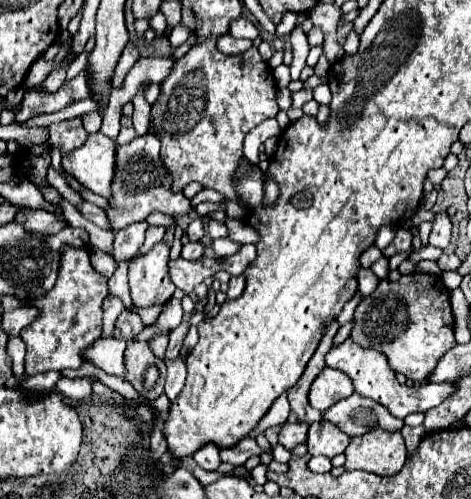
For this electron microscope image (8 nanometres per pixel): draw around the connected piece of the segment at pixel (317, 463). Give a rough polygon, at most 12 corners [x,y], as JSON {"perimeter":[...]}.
{"perimeter":[[311,457],[308,468],[314,473],[330,472],[328,457]]}

